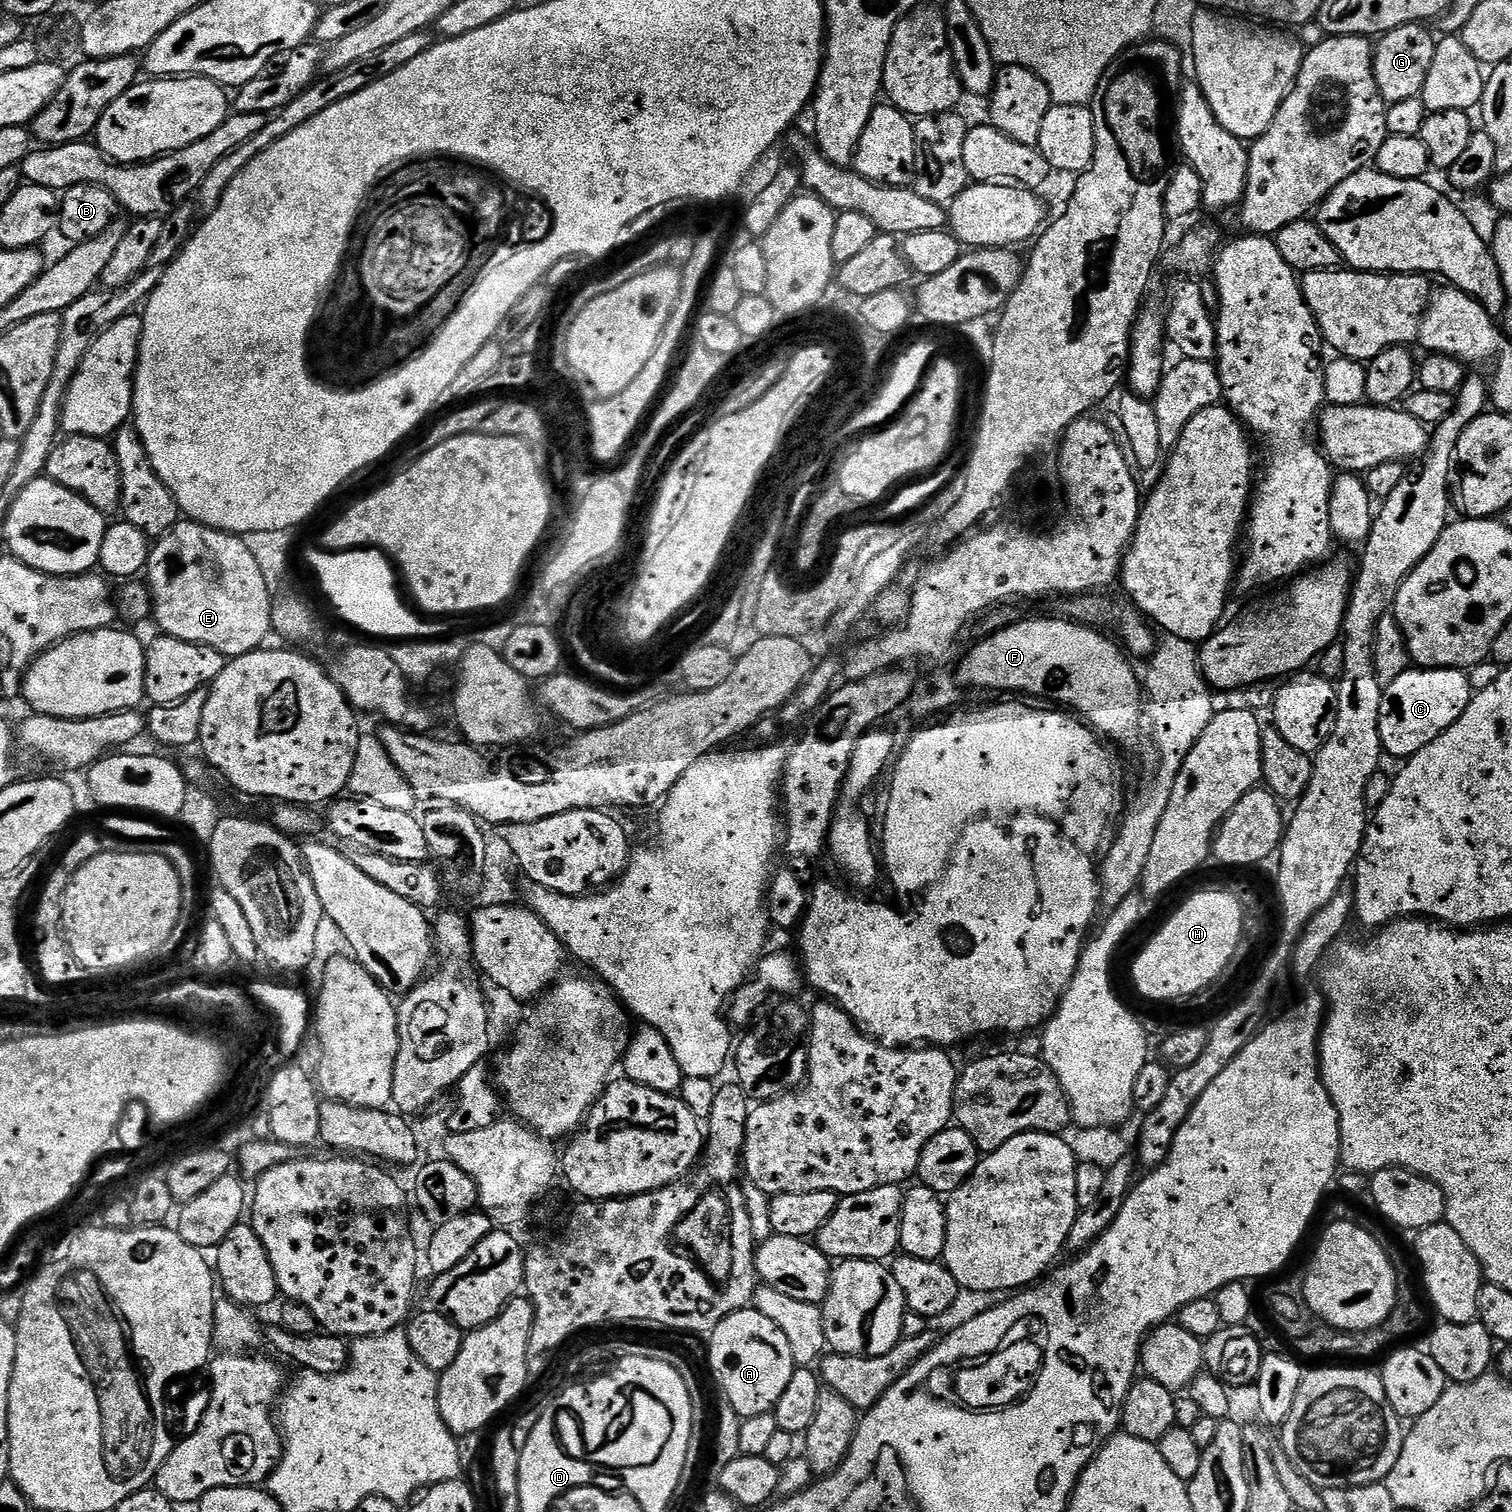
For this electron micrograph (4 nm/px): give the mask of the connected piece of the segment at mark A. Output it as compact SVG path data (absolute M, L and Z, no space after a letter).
M749 1306L722 1318L707 1340L708 1364L716 1375L717 1386L724 1391L737 1417L773 1411L798 1367L794 1354L790 1354L786 1334L782 1334L782 1330L778 1330L778 1326L774 1326L766 1314Z

